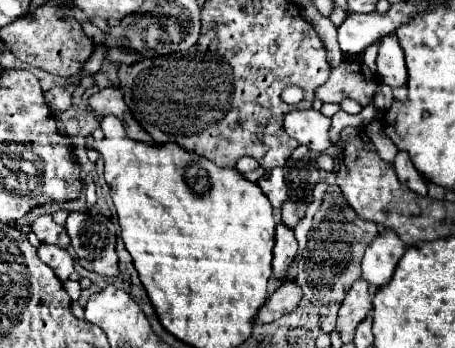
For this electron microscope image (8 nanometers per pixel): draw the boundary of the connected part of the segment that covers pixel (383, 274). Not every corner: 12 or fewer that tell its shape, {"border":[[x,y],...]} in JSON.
{"border":[[382,230],[366,248],[362,278],[386,286],[404,254],[402,240]]}

